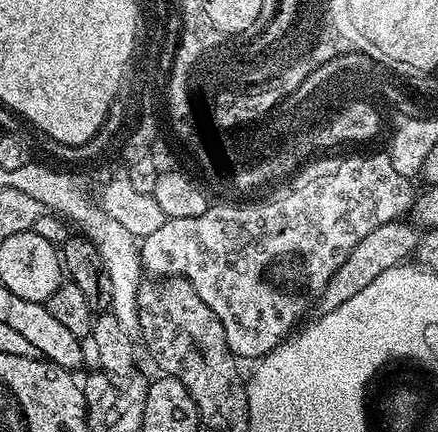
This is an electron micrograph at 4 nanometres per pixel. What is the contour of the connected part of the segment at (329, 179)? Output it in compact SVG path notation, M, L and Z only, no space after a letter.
M388 152L373 153L370 157L329 156L333 155L321 155L302 165L298 169L301 177L294 181L292 185L289 185L289 188L282 187L279 193L275 193L276 197L273 198L273 201L268 202L265 206L246 208L236 203L222 203L223 205L213 203L210 204L207 211L203 211L203 215L195 215L195 219L175 219L170 217L163 223L163 227L158 227L153 234L140 238L141 265L144 272L157 279L163 277L187 278L191 283L191 287L195 287L195 291L199 291L199 299L203 299L203 303L207 303L207 307L211 307L211 311L215 311L215 315L219 315L219 323L223 323L223 331L227 335L227 347L231 347L234 357L238 359L266 357L276 345L280 345L282 341L286 340L294 332L292 329L296 327L297 320L312 305L314 308L321 292L327 287L331 275L335 275L335 271L339 271L343 259L347 259L347 255L351 255L351 251L355 251L359 239L364 239L370 231L375 231L375 227L379 227L383 223L391 223L404 218L413 208L415 188L413 189L412 184L414 182L395 171Z

